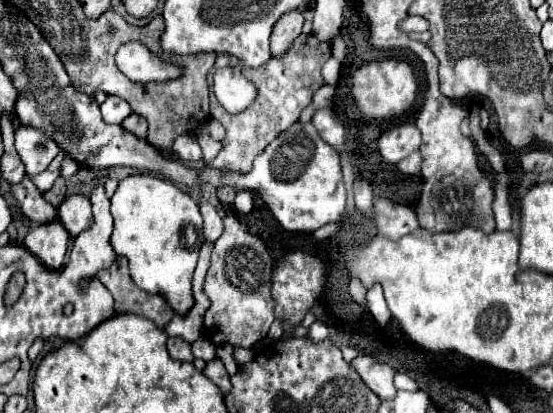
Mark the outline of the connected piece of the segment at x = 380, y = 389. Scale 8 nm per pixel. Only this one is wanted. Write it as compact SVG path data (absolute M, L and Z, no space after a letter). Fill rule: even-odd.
M358 355L356 359L350 361L350 367L360 375L360 379L380 397L394 397L394 369L386 363L378 363L370 355Z

